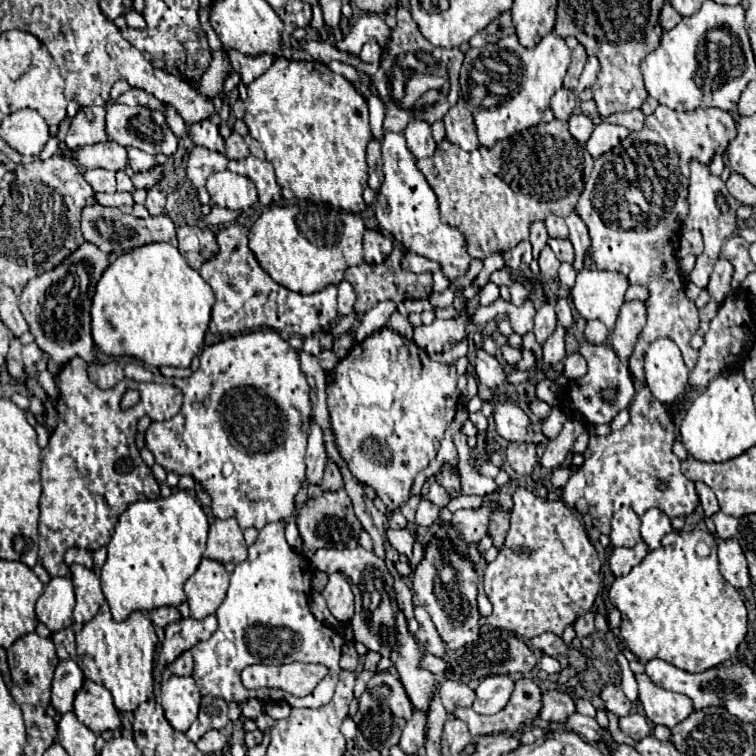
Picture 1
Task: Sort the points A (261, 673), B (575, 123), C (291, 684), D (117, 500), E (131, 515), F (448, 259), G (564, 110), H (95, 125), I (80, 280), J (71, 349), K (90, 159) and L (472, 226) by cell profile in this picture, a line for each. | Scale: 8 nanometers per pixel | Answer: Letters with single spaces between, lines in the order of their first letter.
A C
B
D
E
F
G
H
I J
K
L

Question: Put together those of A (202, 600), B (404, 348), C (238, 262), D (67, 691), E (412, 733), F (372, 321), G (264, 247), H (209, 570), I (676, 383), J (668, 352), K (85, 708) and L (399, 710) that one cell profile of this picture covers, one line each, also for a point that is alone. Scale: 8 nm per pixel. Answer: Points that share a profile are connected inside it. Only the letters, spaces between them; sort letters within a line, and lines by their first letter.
A H
B
C
D
E
F
G
I J
K
L

